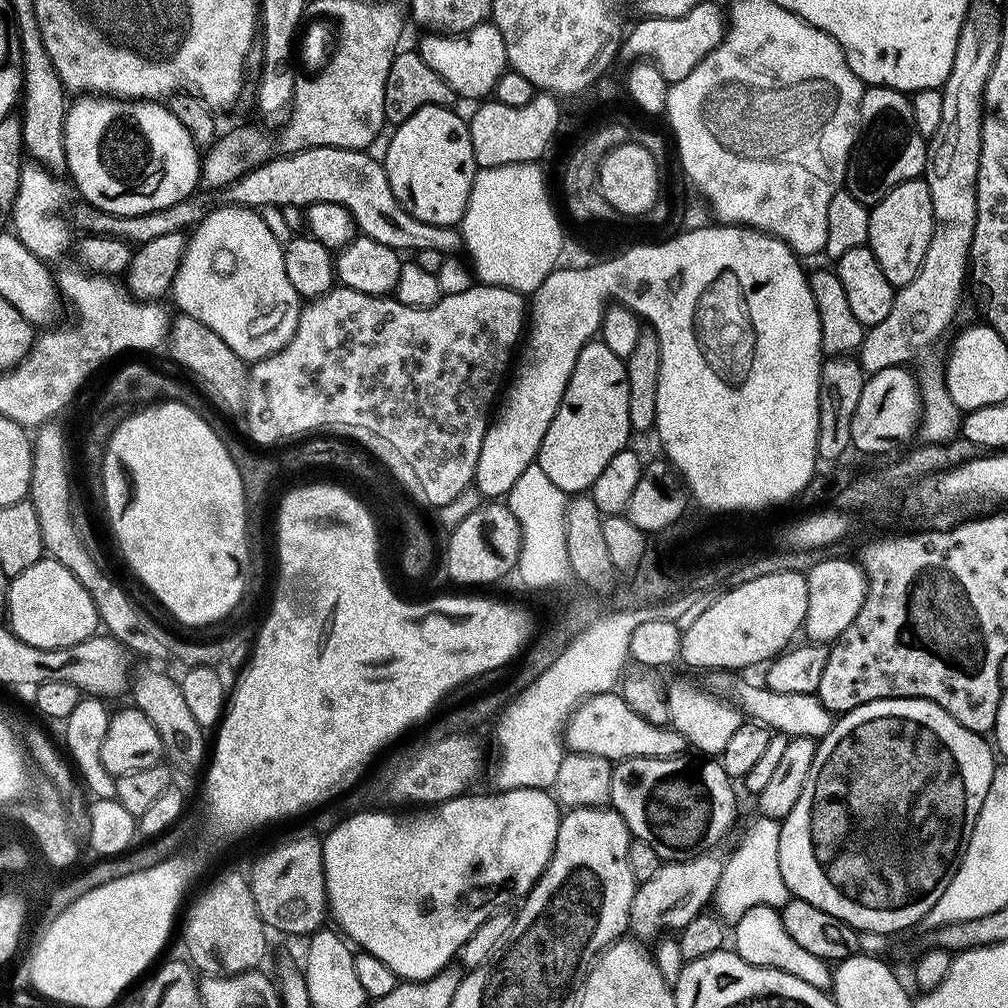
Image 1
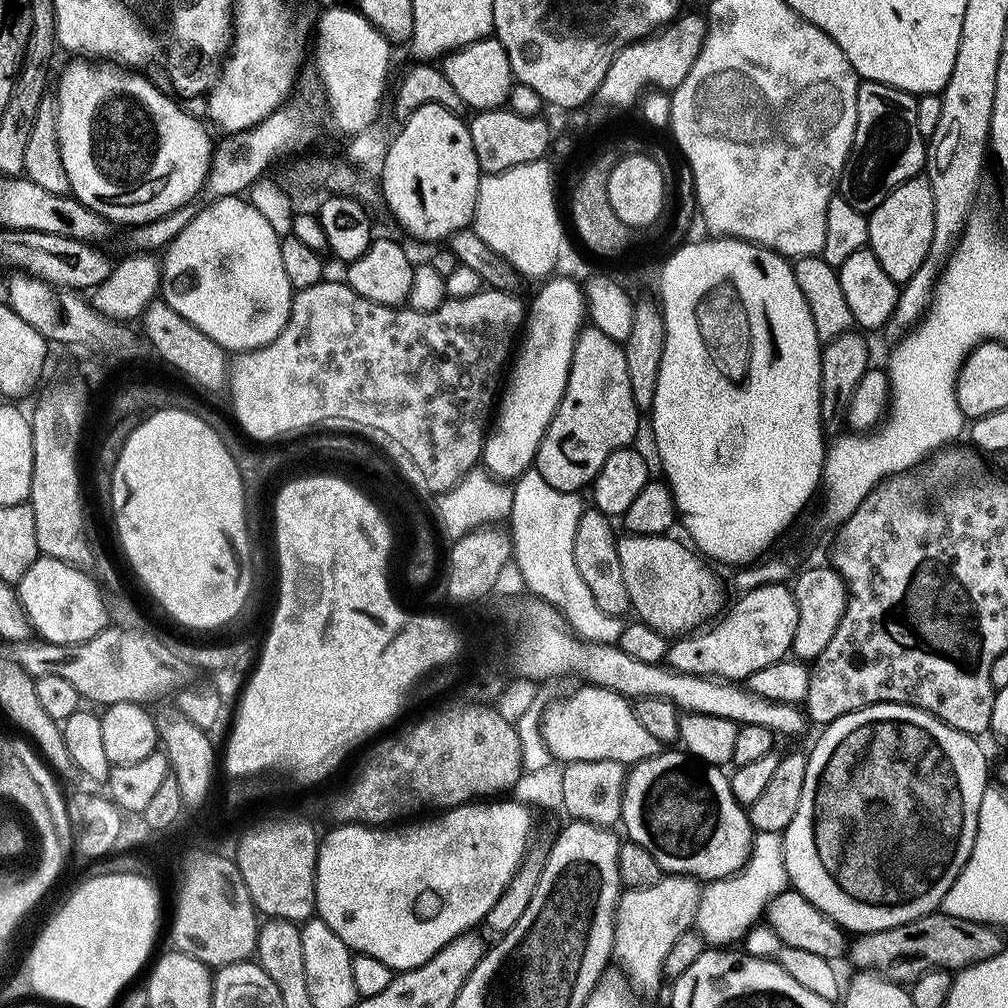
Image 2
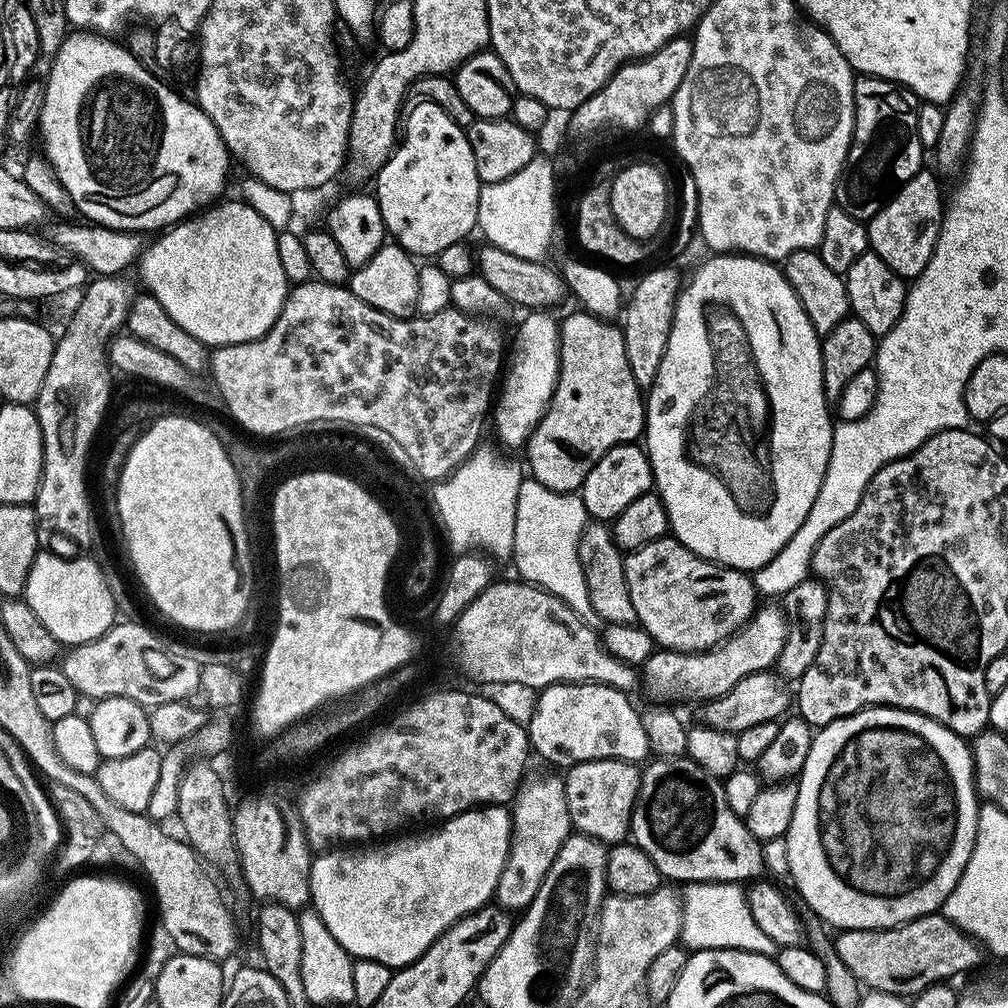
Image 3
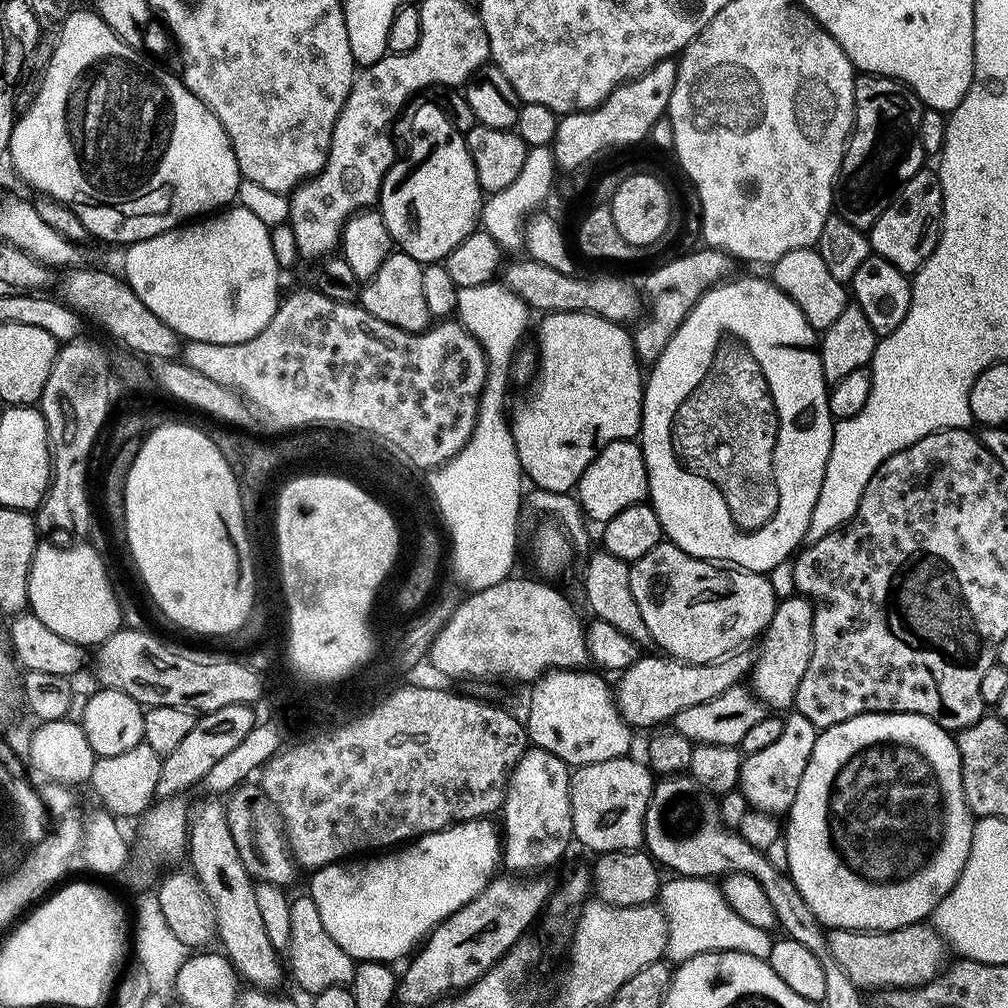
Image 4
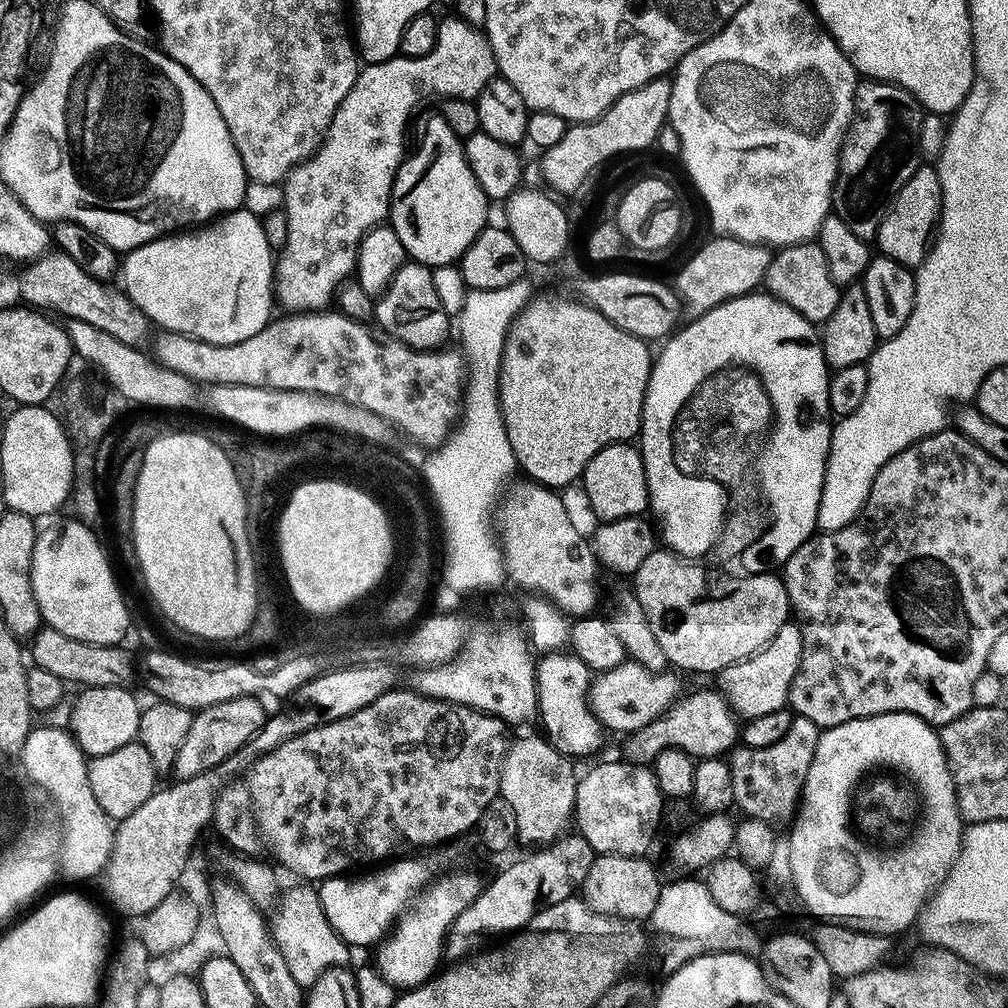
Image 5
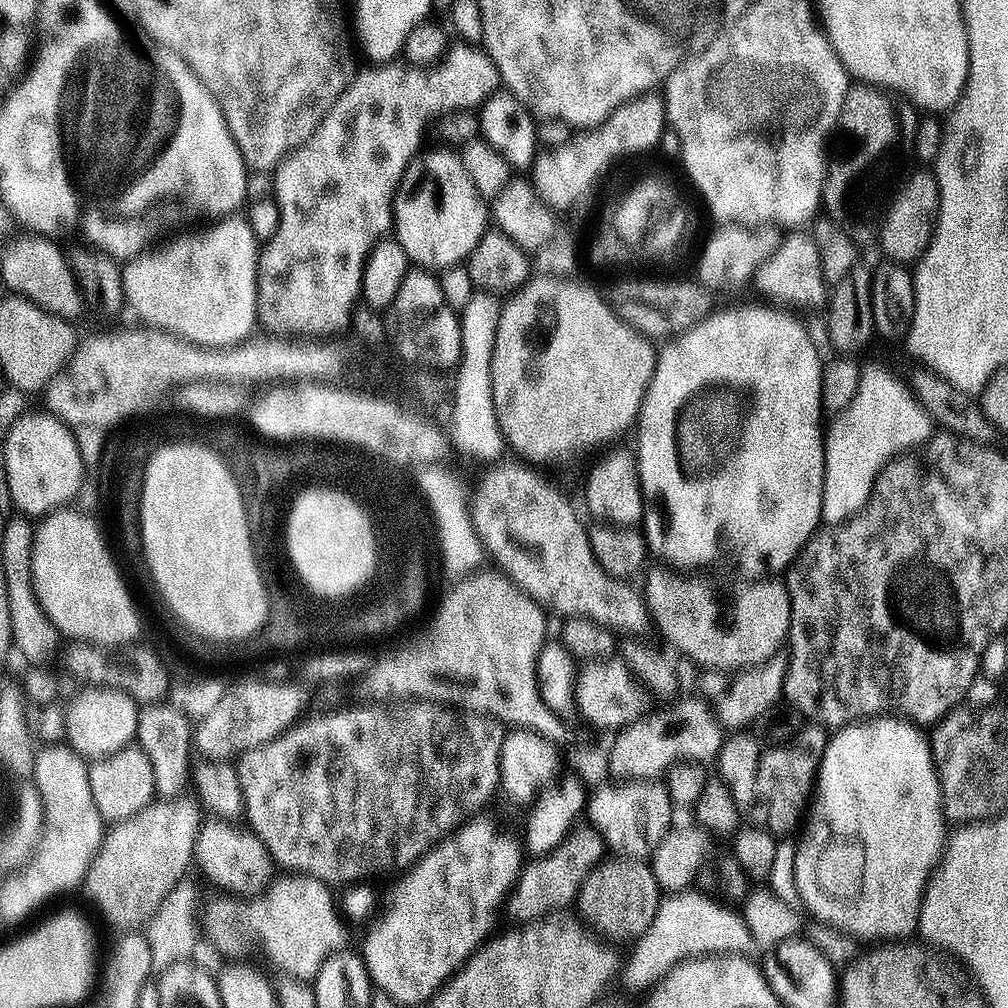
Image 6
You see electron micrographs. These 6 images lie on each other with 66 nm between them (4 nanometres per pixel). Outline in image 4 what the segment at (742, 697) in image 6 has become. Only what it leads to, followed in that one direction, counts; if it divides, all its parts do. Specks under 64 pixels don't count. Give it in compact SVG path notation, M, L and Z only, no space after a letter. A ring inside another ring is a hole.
M799 594L783 597L776 605L774 618L770 622L762 642L765 644L760 650L760 657L757 655L752 665L750 687L756 699L761 700L769 709L791 709L795 705L798 686L806 674L806 666L810 666L810 654L814 650L814 614L811 600L807 600L805 596Z

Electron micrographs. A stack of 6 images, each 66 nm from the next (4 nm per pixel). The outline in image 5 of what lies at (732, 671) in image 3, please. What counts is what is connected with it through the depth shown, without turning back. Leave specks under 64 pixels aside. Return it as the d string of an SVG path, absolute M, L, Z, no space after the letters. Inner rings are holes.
M625 658L622 666L614 666L614 670L601 672L593 679L588 701L592 704L592 713L609 733L631 734L650 726L650 722L664 715L681 699L679 678L675 671L651 672L635 660Z

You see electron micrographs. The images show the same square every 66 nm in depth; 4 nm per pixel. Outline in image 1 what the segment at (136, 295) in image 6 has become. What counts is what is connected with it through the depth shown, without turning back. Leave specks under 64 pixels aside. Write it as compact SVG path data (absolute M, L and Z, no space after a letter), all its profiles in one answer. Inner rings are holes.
M213 207L212 213L201 222L196 228L196 233L188 236L188 248L184 252L182 262L178 266L178 274L174 278L170 289L171 299L176 299L176 304L180 307L179 311L190 318L198 318L198 322L202 322L206 326L210 326L210 330L214 330L216 334L236 354L238 354L245 362L255 362L264 360L267 356L272 356L278 350L290 343L296 336L298 324L300 322L300 309L302 307L302 298L294 290L294 286L290 284L290 278L286 276L286 262L284 261L284 249L282 244L275 240L274 234L270 232L266 222L263 221L261 213L253 210L251 207Z

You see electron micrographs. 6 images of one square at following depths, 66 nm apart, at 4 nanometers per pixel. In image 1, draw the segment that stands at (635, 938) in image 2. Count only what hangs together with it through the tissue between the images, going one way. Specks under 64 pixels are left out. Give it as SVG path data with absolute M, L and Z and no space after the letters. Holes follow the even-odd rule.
M697 854L687 860L661 863L658 874L643 881L634 894L630 910L631 935L649 942L648 940L654 939L667 924L673 924L673 929L676 930L685 928L693 918L713 903L723 872L721 857L716 857L716 854Z

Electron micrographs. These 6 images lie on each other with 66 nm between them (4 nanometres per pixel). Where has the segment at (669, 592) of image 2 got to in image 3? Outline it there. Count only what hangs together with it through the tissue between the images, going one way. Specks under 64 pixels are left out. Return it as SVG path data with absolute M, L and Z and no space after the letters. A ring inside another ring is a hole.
M673 536L656 539L624 556L626 584L640 627L651 634L661 649L674 652L704 652L732 637L758 607L758 593L749 573L727 568L715 560L694 554Z

